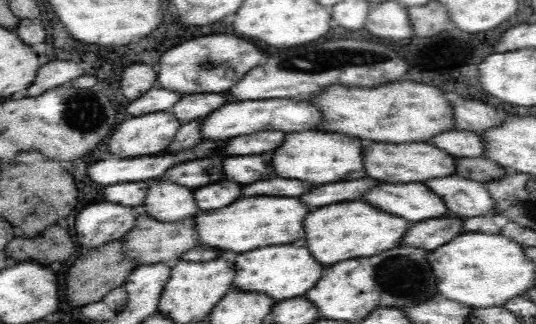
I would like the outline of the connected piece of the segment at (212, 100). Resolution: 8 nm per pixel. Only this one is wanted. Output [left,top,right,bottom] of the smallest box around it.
[171,93,231,123]

